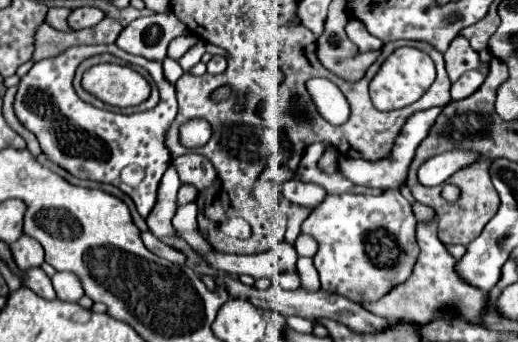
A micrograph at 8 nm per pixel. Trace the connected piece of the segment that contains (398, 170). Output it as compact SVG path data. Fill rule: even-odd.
M429 108L429 110L421 110L421 112L415 112L413 116L409 116L409 120L405 120L397 140L393 142L393 148L389 152L389 156L381 158L381 160L375 160L375 162L369 162L369 160L363 160L363 158L349 158L349 156L341 156L339 158L339 170L341 174L351 180L353 184L361 184L361 186L369 186L369 188L379 188L379 190L399 190L405 186L407 182L407 172L409 172L409 164L415 156L415 150L419 146L419 142L427 136L429 128L433 126L435 118L441 114L441 108Z

